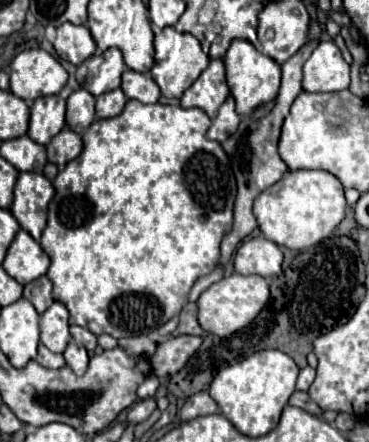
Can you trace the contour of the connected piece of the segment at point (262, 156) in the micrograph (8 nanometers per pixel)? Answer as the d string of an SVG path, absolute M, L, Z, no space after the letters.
M310 21L310 29L308 29L308 37L306 37L306 43L298 49L298 53L294 53L284 65L282 65L282 87L280 87L280 93L276 97L276 107L262 119L242 119L238 131L234 135L230 135L222 147L232 163L232 173L236 177L236 185L238 185L238 195L236 195L236 203L234 203L234 227L232 231L222 239L222 245L220 245L220 259L218 259L218 265L226 267L234 249L238 247L238 243L250 235L254 229L256 229L256 217L252 213L252 203L254 199L264 191L268 189L270 185L274 185L286 171L286 163L280 159L278 155L278 139L280 139L280 129L282 129L282 123L284 123L284 117L294 101L294 97L298 97L298 93L302 91L302 65L306 63L306 59L310 57L310 53L316 49L318 45L318 39L322 35L322 27L318 21Z

